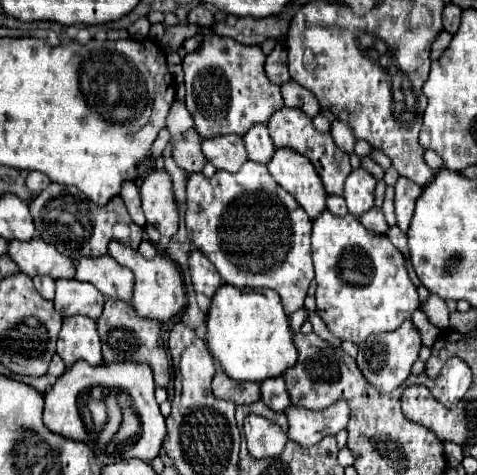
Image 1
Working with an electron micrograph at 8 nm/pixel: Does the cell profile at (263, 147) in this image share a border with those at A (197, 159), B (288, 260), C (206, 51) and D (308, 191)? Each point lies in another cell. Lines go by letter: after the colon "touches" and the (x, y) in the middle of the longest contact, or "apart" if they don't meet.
A: apart
B: touches (256, 161)
C: touches (253, 125)
D: touches (270, 156)

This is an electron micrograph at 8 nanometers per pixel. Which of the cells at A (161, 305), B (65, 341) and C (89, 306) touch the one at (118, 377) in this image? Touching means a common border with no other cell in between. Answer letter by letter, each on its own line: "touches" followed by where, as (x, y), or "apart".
A: apart
B: touches (86, 362)
C: apart

